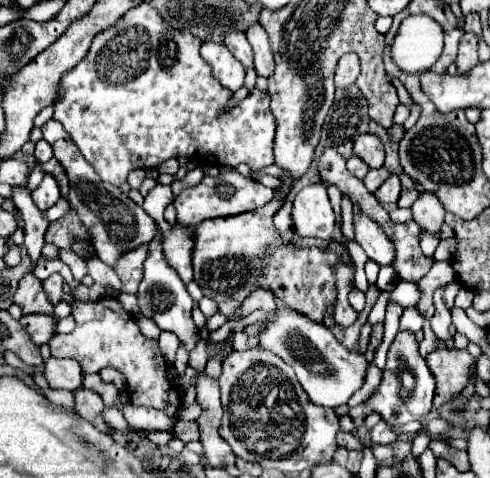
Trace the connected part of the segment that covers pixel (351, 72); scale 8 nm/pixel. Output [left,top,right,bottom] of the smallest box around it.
[335,54,359,88]

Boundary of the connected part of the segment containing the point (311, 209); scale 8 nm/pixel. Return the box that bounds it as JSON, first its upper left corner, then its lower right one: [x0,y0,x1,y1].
[293,182,335,240]

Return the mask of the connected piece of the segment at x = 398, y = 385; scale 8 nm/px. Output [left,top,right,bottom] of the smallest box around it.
[365,332,435,426]

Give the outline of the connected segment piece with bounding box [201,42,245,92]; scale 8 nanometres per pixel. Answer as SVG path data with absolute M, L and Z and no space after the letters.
M205 42L201 46L201 56L203 60L213 68L213 76L231 92L237 92L243 86L245 78L245 68L241 62L233 58L233 54L223 46L215 42Z

